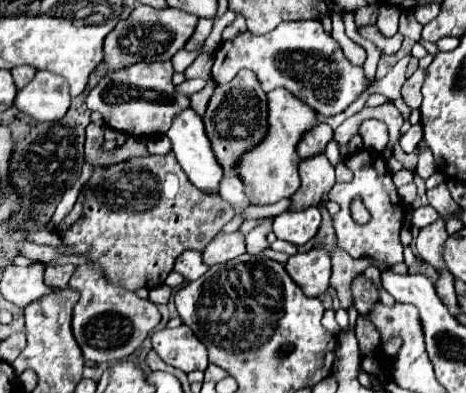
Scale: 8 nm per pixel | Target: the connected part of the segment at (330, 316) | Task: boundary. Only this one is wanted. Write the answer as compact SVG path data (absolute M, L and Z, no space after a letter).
M333 308L327 309L323 315L321 323L325 329L333 334L338 334L340 332L340 327L335 319L336 311Z

